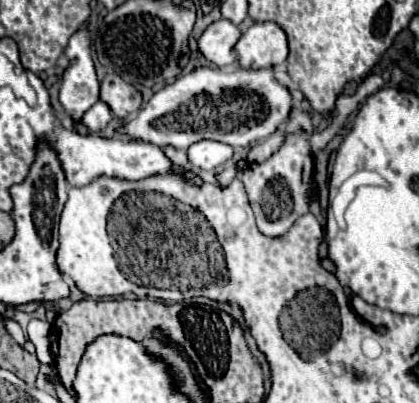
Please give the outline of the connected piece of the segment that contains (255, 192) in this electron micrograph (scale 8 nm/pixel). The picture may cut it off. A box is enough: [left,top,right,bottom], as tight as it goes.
[240,135,314,237]

